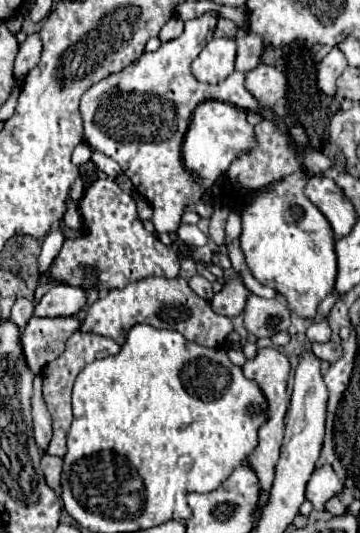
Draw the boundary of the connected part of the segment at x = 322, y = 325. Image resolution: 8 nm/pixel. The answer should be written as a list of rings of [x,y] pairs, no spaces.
[[[313,321],[311,327],[307,329],[307,339],[311,343],[327,343],[331,339],[331,329],[327,321]]]

